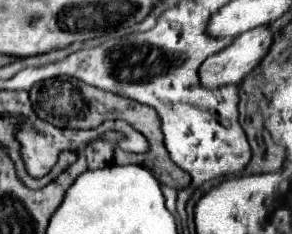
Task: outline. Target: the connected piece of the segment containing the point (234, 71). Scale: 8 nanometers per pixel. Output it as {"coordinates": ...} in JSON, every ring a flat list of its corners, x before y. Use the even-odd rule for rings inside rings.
{"coordinates":[[260,26,240,34,232,40,230,46,204,60,198,70,200,84,208,90,228,84,240,84,242,78,254,66,258,66,270,44,272,32,268,26]]}

